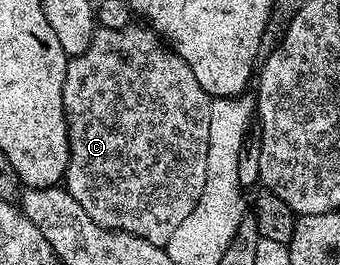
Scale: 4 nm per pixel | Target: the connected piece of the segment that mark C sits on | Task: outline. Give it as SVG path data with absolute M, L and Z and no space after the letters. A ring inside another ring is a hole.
M130 24L127 28L97 28L86 51L69 59L67 76L63 80L63 108L69 125L69 163L65 169L63 186L71 196L75 196L75 200L79 200L79 204L83 204L83 212L87 212L87 216L91 216L91 220L101 226L106 226L109 230L122 230L143 240L151 240L151 244L156 246L164 246L171 240L171 232L175 232L175 228L185 226L187 216L191 216L191 208L195 208L195 204L199 204L199 196L203 196L203 184L207 184L211 99L203 84L195 80L195 72L187 68L187 64L178 54L152 29L137 25Z

